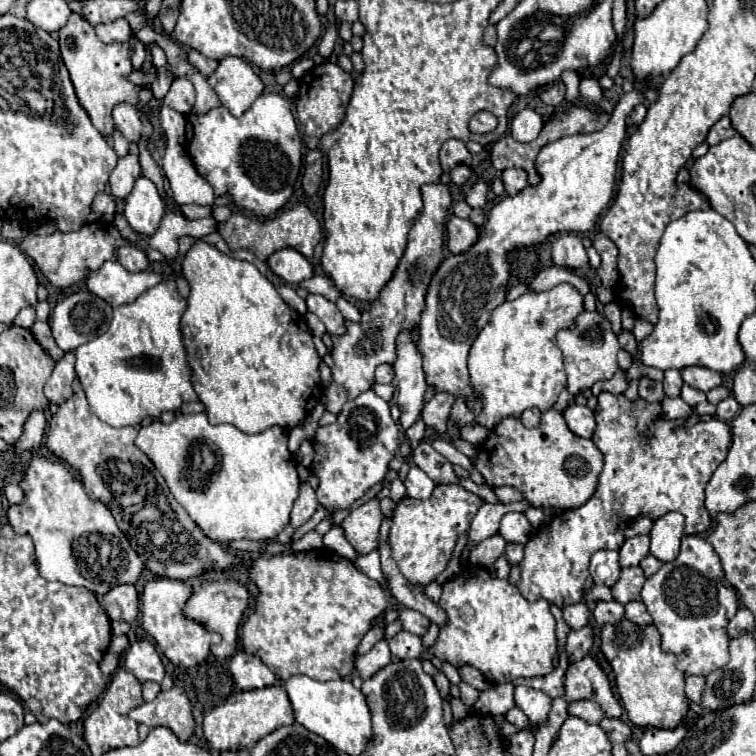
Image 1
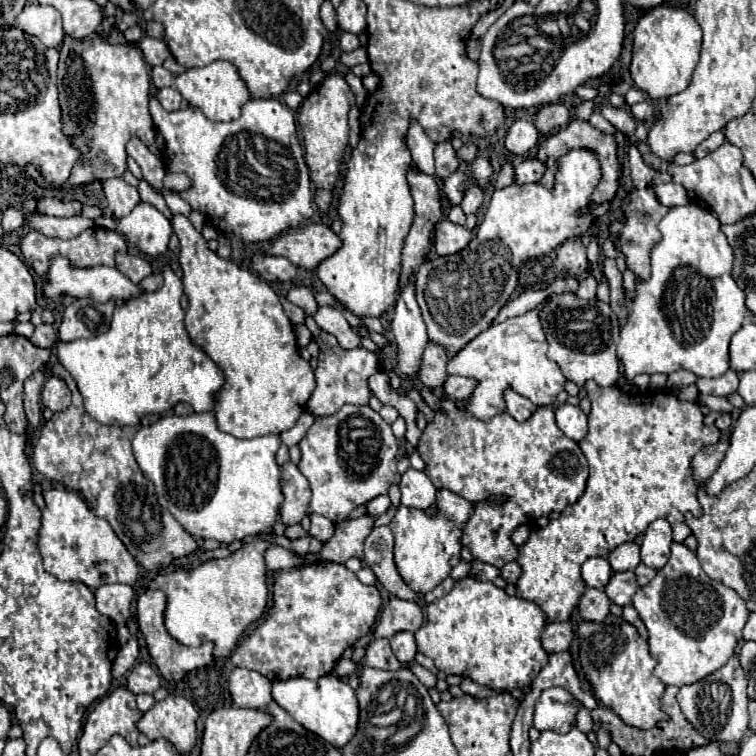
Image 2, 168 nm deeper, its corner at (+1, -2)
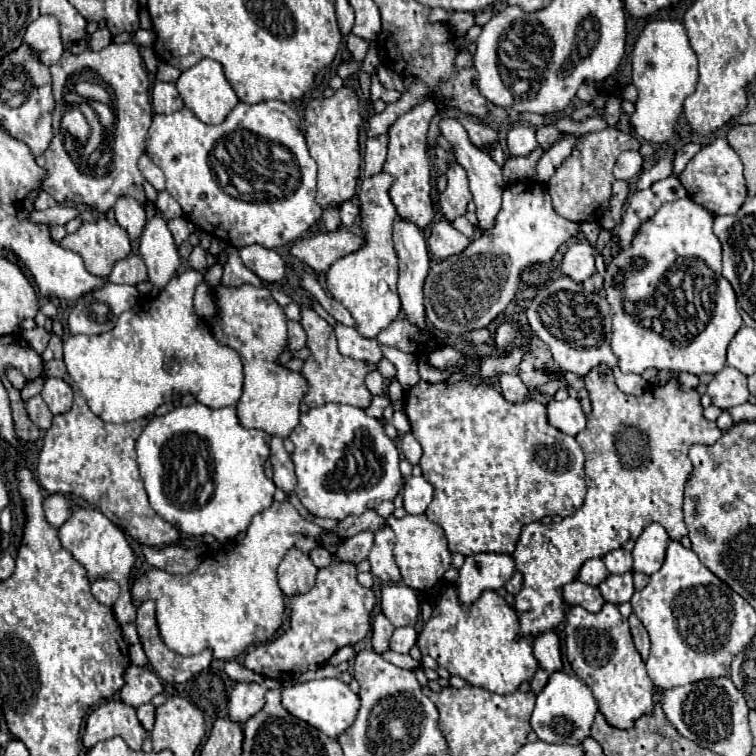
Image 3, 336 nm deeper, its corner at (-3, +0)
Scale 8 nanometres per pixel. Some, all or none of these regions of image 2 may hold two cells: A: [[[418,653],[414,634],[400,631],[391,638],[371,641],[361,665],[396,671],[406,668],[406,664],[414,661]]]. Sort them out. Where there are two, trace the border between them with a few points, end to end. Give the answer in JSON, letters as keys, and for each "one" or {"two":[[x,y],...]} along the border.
{"A":{"two":[[390,638],[389,644],[392,652],[399,660],[406,663]]}}

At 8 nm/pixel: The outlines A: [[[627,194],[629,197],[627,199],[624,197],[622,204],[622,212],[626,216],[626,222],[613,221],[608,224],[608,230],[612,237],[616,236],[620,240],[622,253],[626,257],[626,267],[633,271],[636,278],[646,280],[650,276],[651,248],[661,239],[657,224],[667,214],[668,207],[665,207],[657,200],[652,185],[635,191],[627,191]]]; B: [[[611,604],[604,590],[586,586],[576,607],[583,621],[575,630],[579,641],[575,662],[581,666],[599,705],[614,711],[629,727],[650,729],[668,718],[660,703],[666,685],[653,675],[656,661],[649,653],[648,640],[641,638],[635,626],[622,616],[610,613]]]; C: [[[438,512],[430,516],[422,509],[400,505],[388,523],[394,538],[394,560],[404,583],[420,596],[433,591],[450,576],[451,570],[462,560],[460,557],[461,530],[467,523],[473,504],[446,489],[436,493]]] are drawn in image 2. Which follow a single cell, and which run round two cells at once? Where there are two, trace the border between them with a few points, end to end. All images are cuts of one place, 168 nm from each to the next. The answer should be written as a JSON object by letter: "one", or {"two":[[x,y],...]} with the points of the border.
{"A":"one","B":{"two":[[609,612],[600,622],[583,620]]},"C":"one"}

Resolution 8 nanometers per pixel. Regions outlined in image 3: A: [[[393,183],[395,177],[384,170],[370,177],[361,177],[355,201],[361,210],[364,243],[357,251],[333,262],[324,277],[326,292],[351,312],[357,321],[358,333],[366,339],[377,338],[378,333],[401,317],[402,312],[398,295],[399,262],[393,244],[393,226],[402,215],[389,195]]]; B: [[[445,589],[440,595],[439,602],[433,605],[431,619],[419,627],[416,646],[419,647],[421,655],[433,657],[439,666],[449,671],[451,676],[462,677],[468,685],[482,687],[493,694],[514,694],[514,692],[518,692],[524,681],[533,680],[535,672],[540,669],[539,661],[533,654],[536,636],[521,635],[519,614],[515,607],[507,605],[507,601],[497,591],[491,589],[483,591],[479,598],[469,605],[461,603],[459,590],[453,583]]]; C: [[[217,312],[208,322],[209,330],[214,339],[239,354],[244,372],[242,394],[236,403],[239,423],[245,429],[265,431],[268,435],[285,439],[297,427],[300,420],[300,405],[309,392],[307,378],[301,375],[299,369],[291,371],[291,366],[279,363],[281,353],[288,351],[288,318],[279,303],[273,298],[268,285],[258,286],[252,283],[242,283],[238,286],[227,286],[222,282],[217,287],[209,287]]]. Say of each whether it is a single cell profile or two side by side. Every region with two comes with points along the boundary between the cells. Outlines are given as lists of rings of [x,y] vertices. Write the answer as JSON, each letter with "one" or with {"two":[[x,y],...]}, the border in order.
{"A":"one","B":"one","C":"one"}

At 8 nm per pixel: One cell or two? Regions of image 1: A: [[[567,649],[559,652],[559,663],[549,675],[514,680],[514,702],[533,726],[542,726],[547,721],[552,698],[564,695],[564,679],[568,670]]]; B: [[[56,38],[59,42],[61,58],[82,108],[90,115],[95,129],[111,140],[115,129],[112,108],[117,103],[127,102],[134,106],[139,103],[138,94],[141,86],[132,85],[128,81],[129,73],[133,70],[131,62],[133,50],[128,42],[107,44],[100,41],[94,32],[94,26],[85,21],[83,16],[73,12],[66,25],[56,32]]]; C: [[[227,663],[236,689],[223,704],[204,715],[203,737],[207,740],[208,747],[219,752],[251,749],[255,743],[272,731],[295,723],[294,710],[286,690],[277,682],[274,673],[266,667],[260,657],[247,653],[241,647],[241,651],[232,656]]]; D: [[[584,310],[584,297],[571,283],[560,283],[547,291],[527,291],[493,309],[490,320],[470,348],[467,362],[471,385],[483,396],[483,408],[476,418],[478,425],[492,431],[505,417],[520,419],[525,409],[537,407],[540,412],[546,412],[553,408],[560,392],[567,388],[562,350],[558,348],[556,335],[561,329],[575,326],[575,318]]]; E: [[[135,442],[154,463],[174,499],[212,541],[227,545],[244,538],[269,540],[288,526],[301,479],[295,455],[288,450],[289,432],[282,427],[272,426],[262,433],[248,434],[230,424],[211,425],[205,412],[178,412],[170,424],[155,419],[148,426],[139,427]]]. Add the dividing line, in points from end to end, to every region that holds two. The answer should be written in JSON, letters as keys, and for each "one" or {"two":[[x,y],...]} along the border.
{"A":{"two":[[515,686],[519,683],[529,685],[542,690],[551,698]]},"B":"one","C":{"two":[[277,683],[247,690],[236,689]]},"D":"one","E":"one"}

